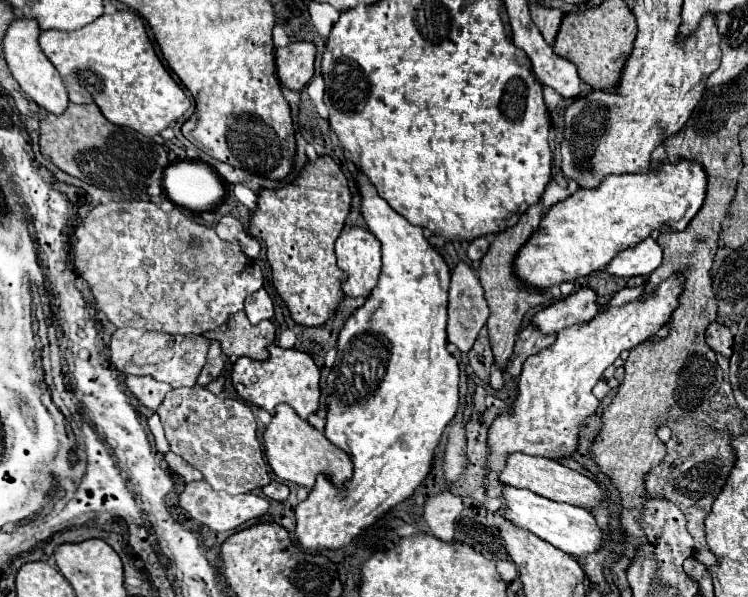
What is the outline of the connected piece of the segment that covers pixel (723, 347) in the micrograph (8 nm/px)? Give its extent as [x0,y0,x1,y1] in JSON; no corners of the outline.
[706,321,732,357]

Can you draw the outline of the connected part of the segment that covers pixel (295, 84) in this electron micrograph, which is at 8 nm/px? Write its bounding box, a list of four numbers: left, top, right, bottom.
[276,41,316,91]

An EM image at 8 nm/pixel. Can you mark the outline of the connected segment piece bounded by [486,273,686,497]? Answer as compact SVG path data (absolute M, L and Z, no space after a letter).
M672 273L658 285L658 289L654 289L654 293L650 293L650 297L640 295L636 301L622 307L608 307L606 311L596 313L590 321L562 329L550 349L546 347L524 361L514 411L500 415L488 431L490 455L486 461L486 489L492 497L502 491L502 483L496 477L508 453L524 451L530 455L558 459L576 451L578 429L588 415L596 413L600 403L594 397L592 387L602 379L604 369L612 365L622 351L640 345L646 337L668 323L670 315L678 307L678 297L684 291L684 283L684 273Z

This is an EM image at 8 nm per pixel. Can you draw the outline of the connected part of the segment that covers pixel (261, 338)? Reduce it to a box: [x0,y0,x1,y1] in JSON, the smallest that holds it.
[208,311,274,359]

